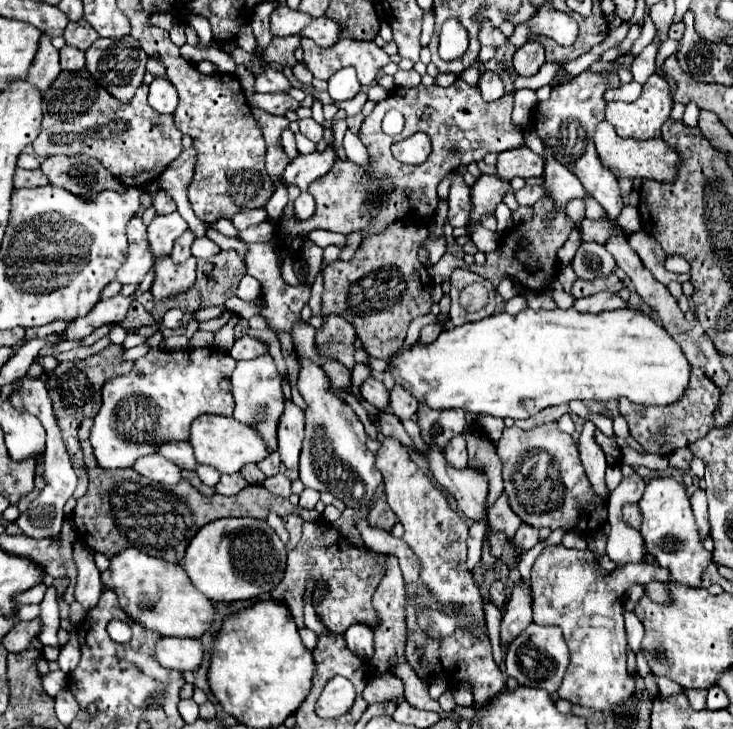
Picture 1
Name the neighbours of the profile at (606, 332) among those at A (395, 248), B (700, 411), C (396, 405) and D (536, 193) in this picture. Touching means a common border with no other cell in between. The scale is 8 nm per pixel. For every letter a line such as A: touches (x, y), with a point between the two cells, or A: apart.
A: touches (392, 353)
B: touches (660, 405)
C: touches (409, 392)
D: apart

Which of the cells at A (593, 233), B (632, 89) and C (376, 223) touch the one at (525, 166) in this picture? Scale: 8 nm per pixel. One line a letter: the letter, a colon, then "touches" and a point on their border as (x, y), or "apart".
A: apart
B: apart
C: touches (511, 149)

